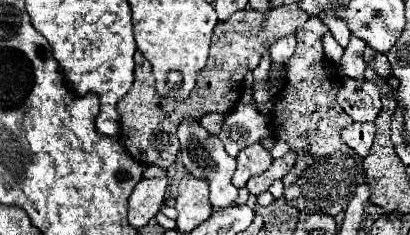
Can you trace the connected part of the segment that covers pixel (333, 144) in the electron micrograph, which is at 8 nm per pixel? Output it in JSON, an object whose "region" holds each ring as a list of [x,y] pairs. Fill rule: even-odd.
{"region":[[[309,17],[307,23],[297,31],[297,47],[293,57],[285,63],[285,85],[273,97],[273,111],[269,115],[271,133],[277,139],[287,141],[291,151],[297,153],[297,163],[281,179],[285,187],[285,201],[303,213],[325,213],[335,217],[345,211],[355,187],[365,181],[363,159],[341,141],[341,129],[351,125],[353,119],[339,107],[337,91],[343,79],[339,77],[337,65],[327,61],[321,39],[329,33],[329,27]]]}

